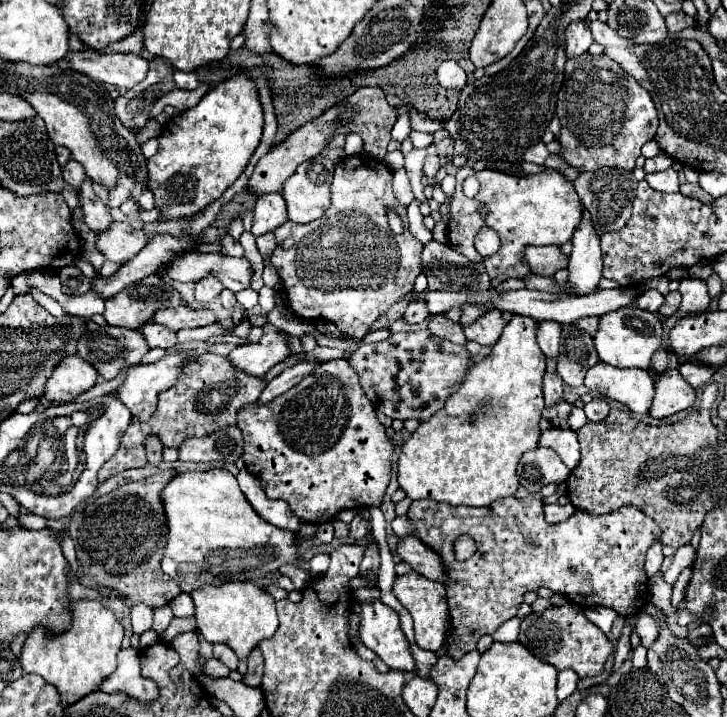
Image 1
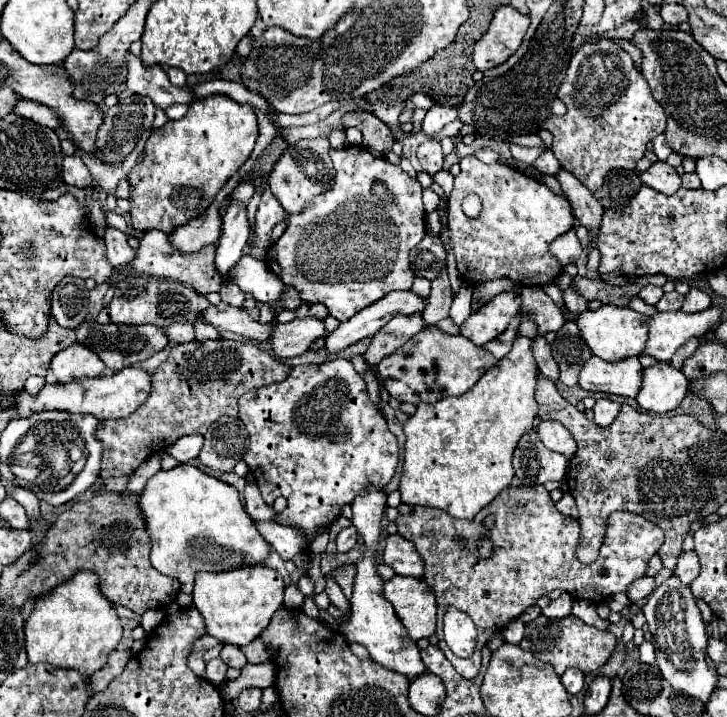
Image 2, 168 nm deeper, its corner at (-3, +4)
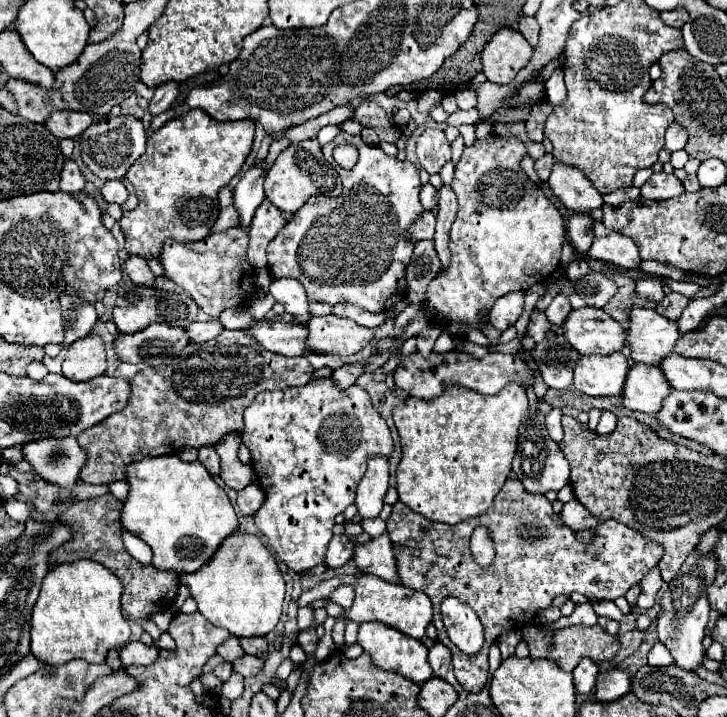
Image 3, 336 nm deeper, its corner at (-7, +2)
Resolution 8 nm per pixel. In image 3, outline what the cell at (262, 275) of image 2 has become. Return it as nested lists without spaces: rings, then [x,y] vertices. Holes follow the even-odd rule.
[[[274,279],[270,285],[272,297],[286,307],[286,313],[298,319],[300,323],[308,323],[312,317],[310,313],[310,303],[306,297],[304,287],[300,287],[300,281],[296,279]]]

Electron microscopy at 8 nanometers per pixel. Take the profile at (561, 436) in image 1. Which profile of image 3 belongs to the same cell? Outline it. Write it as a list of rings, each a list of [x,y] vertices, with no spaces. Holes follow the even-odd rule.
[[[552,409],[552,411],[546,415],[546,429],[548,429],[552,441],[556,441],[556,443],[560,443],[560,437],[564,435],[564,433],[562,433],[560,419],[562,419],[562,413],[560,413],[558,409]]]

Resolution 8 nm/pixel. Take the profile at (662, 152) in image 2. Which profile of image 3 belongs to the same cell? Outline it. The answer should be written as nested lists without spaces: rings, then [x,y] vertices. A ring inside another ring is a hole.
[[[672,123],[666,131],[666,149],[668,151],[680,151],[686,147],[688,141],[688,131],[686,127],[680,127],[678,123]]]

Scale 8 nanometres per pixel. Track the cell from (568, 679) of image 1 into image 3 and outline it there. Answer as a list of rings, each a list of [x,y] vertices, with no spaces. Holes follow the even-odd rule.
[[[582,659],[576,669],[572,671],[574,675],[574,687],[578,693],[582,695],[590,695],[594,693],[594,685],[596,685],[596,675],[598,675],[598,665],[592,659]]]

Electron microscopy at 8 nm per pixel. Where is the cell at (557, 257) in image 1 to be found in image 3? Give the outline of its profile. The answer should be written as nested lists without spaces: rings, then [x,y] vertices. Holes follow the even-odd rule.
[[[574,213],[568,221],[568,241],[576,253],[586,253],[594,241],[594,219],[590,213]]]

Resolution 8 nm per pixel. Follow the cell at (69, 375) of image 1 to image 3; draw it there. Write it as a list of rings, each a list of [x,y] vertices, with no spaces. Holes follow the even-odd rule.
[[[96,335],[76,339],[68,347],[66,359],[62,363],[62,375],[70,381],[88,381],[104,375],[106,371],[106,353],[104,343]]]

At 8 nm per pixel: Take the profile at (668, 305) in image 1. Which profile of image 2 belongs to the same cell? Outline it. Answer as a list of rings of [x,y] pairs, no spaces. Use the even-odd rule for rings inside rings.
[[[672,291],[672,293],[664,293],[664,297],[658,301],[656,309],[658,311],[678,311],[684,303],[684,295],[680,295],[678,291]]]

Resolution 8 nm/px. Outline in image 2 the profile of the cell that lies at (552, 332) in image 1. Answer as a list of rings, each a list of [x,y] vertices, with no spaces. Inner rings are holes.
[[[522,287],[522,311],[528,313],[528,319],[538,325],[538,333],[556,333],[564,325],[562,311],[554,305],[554,301],[542,291],[542,287]]]

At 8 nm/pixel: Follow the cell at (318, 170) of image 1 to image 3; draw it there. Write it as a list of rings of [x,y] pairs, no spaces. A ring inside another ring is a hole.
[[[308,139],[300,143],[292,143],[286,151],[278,155],[272,169],[268,171],[268,177],[264,181],[266,199],[274,203],[284,213],[294,213],[300,209],[312,195],[330,195],[336,197],[342,191],[342,183],[336,175],[336,171],[330,167],[330,163],[324,161],[322,149],[318,139]]]

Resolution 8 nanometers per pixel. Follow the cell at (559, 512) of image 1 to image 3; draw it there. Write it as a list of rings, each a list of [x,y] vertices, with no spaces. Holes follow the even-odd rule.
[[[572,499],[570,503],[564,505],[562,513],[560,513],[560,519],[574,531],[574,533],[580,533],[584,529],[596,529],[598,525],[598,519],[594,515],[590,515],[590,511],[584,509],[584,505],[580,505],[578,499]]]

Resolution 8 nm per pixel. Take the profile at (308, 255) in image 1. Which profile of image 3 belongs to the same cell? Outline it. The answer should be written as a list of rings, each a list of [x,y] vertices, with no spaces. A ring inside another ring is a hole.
[[[344,131],[338,133],[330,143],[322,145],[322,153],[324,159],[340,173],[342,193],[338,197],[314,195],[294,213],[294,217],[268,245],[268,269],[274,279],[298,279],[306,287],[310,301],[324,301],[328,305],[350,303],[372,313],[386,311],[406,299],[404,267],[410,261],[414,245],[404,239],[404,231],[424,211],[418,199],[422,187],[418,167],[410,161],[398,161],[396,157],[386,155],[378,145],[366,145],[360,135],[350,135]],[[340,143],[354,143],[358,147],[360,159],[350,171],[342,169],[332,159],[332,149]]]

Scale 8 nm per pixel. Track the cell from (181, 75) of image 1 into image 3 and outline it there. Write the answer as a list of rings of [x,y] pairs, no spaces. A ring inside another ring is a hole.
[[[170,81],[170,83],[164,83],[164,85],[156,87],[154,97],[150,99],[148,111],[150,111],[150,107],[152,107],[156,113],[166,111],[166,109],[168,109],[168,107],[174,103],[176,95],[178,95],[178,83],[174,83],[174,81]]]

